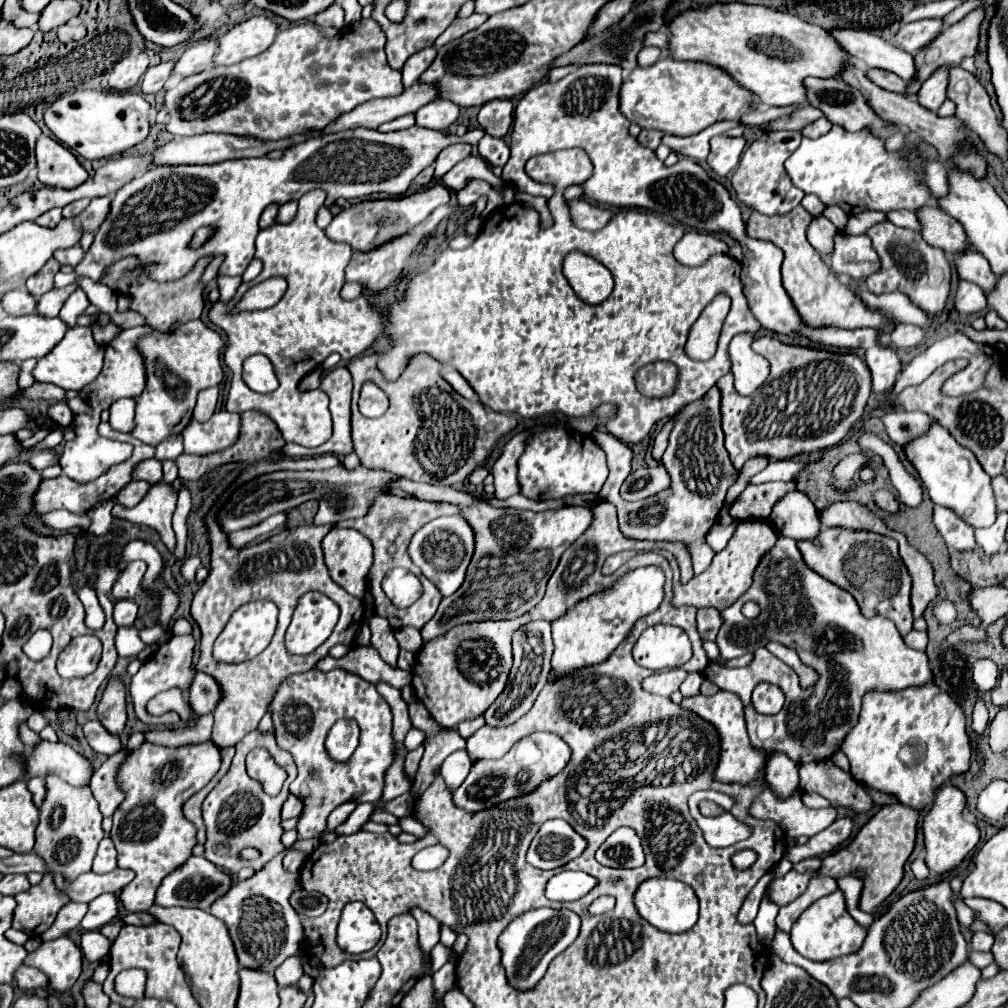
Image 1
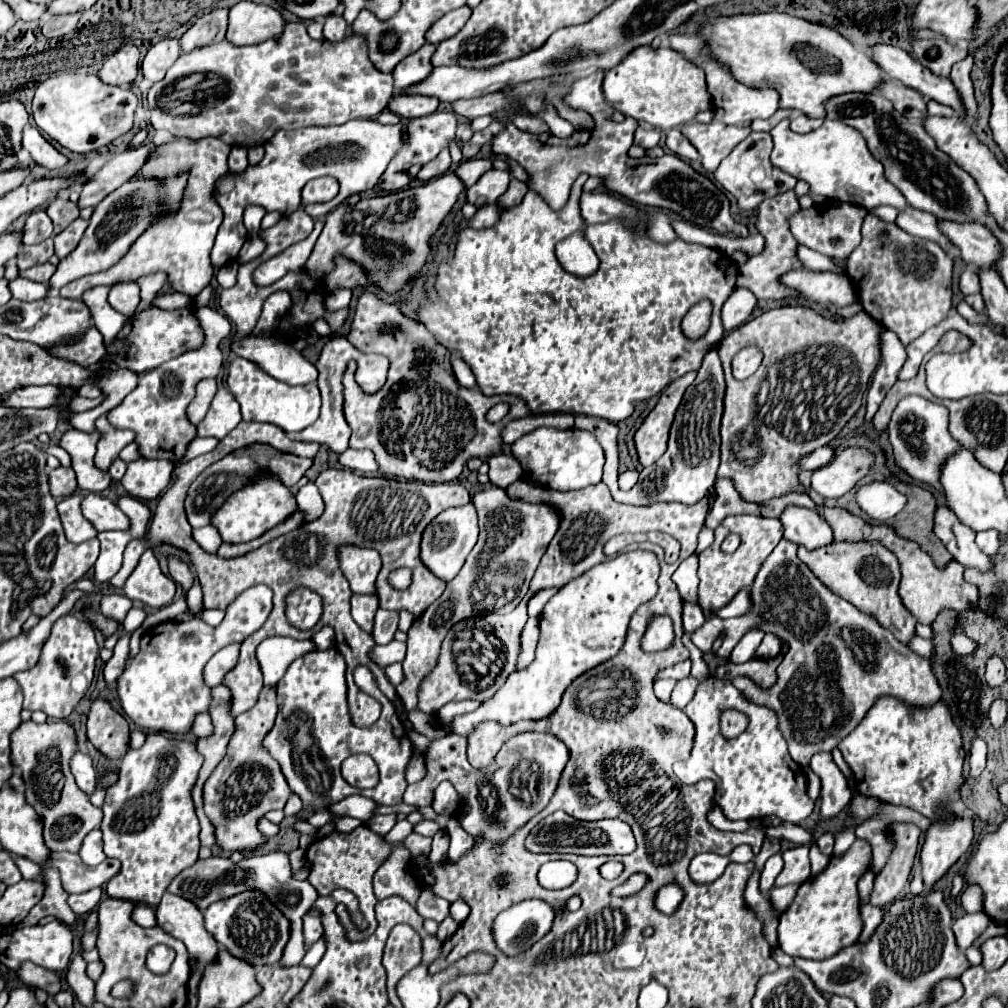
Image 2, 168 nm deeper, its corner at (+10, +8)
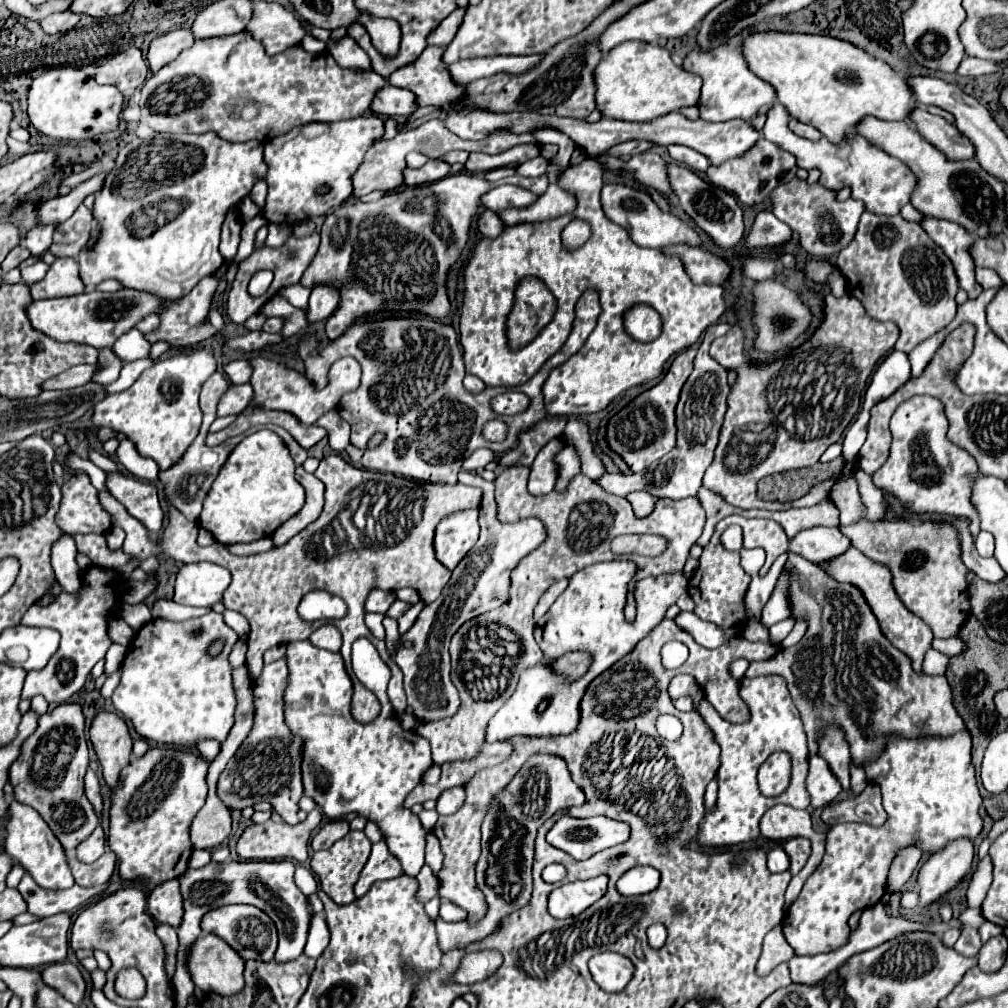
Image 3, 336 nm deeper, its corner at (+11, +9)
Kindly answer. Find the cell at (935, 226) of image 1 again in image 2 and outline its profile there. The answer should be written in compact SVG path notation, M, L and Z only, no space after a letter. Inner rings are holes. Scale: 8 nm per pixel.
M940 221L942 233L960 249L964 263L978 269L994 269L996 261L1002 255L1002 245L982 223L952 223Z

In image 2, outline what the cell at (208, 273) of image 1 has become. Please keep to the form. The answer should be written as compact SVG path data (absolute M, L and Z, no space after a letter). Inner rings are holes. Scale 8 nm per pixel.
M154 273L154 275L148 275L148 277L142 277L142 279L138 279L138 285L140 285L140 305L136 307L136 311L134 311L134 315L140 315L150 303L152 303L152 299L164 289L164 281L166 281L166 277L164 277L164 273Z

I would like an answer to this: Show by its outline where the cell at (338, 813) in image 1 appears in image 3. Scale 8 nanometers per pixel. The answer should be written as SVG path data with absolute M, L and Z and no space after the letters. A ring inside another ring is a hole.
M315 808L313 812L309 812L307 820L297 824L297 826L289 826L289 824L277 824L273 820L265 822L265 824L255 824L251 828L247 828L239 842L237 842L237 854L243 860L275 860L275 858L295 858L299 862L307 862L307 840L309 834L321 824L323 814L319 808ZM281 848L287 848L287 852L283 852Z

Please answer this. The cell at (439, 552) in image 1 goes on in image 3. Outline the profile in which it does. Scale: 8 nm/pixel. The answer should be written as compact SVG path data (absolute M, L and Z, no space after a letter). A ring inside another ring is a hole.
M477 508L459 510L445 516L435 528L435 556L437 560L453 570L463 556L475 546L479 538Z

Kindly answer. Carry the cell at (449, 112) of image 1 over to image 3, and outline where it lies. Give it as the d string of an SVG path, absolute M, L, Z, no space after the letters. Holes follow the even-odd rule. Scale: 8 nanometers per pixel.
M387 84L377 92L371 112L381 116L411 116L417 108L417 96L413 92Z

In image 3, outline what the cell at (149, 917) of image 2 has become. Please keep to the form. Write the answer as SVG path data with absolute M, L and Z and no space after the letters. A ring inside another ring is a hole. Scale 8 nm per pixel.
M157 924L155 932L165 945L165 951L167 954L165 968L169 970L169 978L171 978L171 976L173 976L173 970L175 970L173 962L175 962L175 954L177 954L177 948L179 946L177 932L175 928L167 924Z

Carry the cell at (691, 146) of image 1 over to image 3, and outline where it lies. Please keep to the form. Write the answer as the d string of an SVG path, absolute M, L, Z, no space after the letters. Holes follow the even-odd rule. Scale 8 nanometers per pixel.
M671 144L669 146L669 154L673 160L677 160L679 164L685 164L687 168L693 168L693 170L701 170L705 172L709 168L709 160L695 152L693 148L687 148L687 146L679 146L679 144Z

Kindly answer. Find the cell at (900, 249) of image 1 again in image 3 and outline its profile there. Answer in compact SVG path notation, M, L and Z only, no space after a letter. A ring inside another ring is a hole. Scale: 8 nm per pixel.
M863 212L859 230L853 242L839 252L837 266L847 278L849 294L863 302L867 314L881 322L895 322L901 330L895 350L911 352L919 342L933 336L937 330L945 328L957 312L955 294L959 290L957 276L953 264L945 256L945 252L921 230L917 222L907 222L901 216L879 216L873 212Z

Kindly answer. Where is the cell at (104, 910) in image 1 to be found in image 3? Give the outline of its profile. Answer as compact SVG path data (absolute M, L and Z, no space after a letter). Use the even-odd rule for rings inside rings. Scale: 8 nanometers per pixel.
M29 874L23 876L21 884L17 886L21 896L27 902L27 912L45 918L53 916L59 912L71 912L87 906L99 892L103 892L103 886L93 886L93 888L81 888L81 886L71 886L69 890L43 890L39 888Z

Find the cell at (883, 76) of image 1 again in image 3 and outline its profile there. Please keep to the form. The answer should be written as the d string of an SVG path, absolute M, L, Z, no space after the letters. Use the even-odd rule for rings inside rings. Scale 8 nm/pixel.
M913 108L909 120L915 122L915 128L923 134L923 138L939 148L949 160L967 160L975 156L973 144L941 116L929 114L923 108Z

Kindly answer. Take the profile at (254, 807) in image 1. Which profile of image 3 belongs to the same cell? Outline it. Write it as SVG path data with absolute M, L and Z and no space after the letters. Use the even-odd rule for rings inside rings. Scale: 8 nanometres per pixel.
M277 660L263 668L261 678L253 688L253 704L255 704L255 722L249 736L237 748L235 756L227 762L225 770L217 782L217 796L229 810L241 812L247 806L255 806L257 802L269 802L273 810L287 824L295 826L307 818L303 810L299 810L297 802L303 794L301 786L301 740L291 738L289 728L283 720L283 690L287 680L285 660Z

